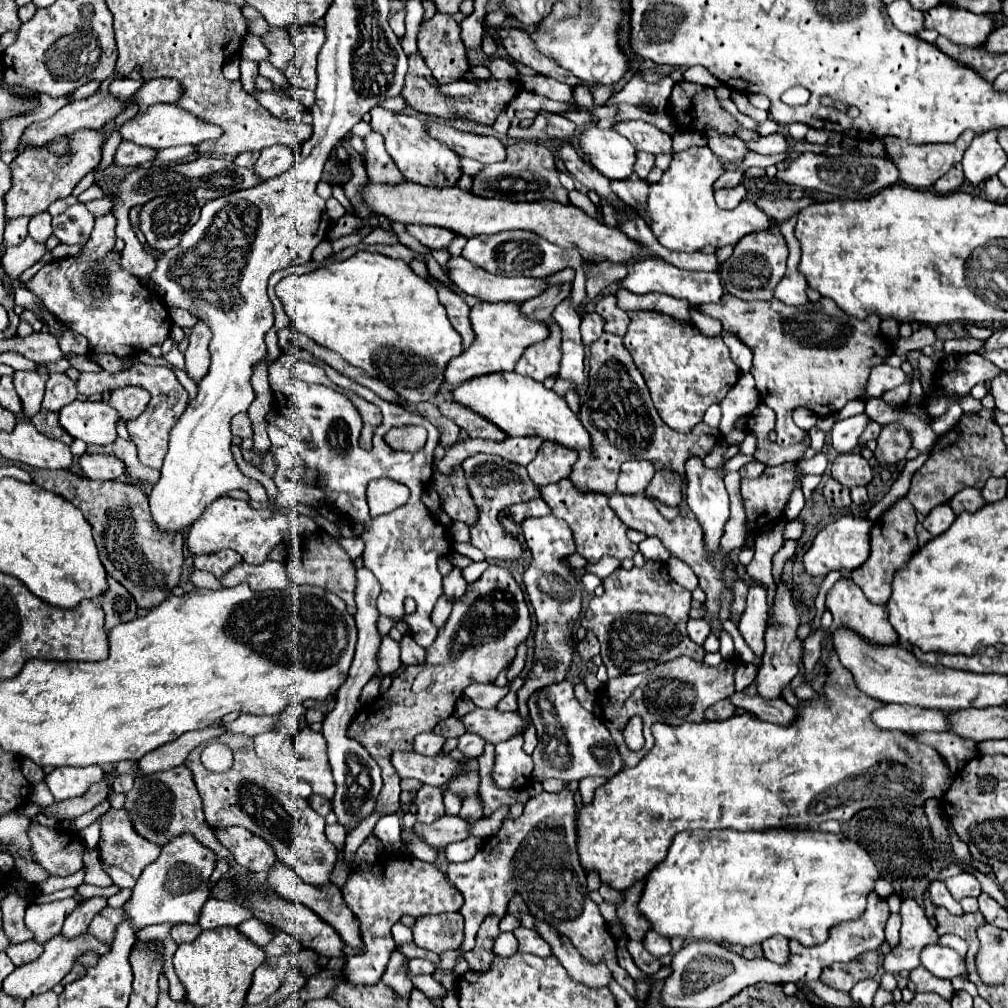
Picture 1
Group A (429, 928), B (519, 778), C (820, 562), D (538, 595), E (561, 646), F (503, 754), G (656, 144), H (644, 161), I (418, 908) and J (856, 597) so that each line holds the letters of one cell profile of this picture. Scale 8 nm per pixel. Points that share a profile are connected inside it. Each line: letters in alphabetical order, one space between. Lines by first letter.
A
B F
C
D E
G
H
I
J

